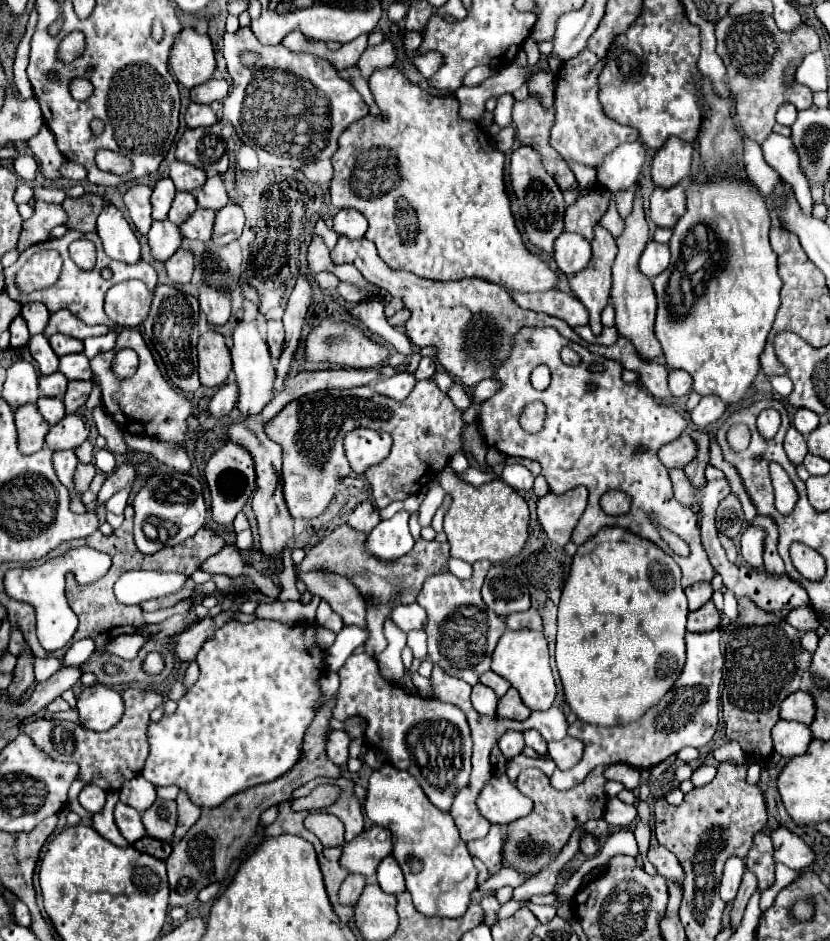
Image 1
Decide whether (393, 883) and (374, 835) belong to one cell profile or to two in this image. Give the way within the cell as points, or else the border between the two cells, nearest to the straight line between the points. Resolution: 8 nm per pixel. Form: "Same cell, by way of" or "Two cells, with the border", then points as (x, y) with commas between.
Two cells, with the border (374, 880), (376, 877), (376, 871), (379, 867), (379, 864), (387, 856), (392, 855)

